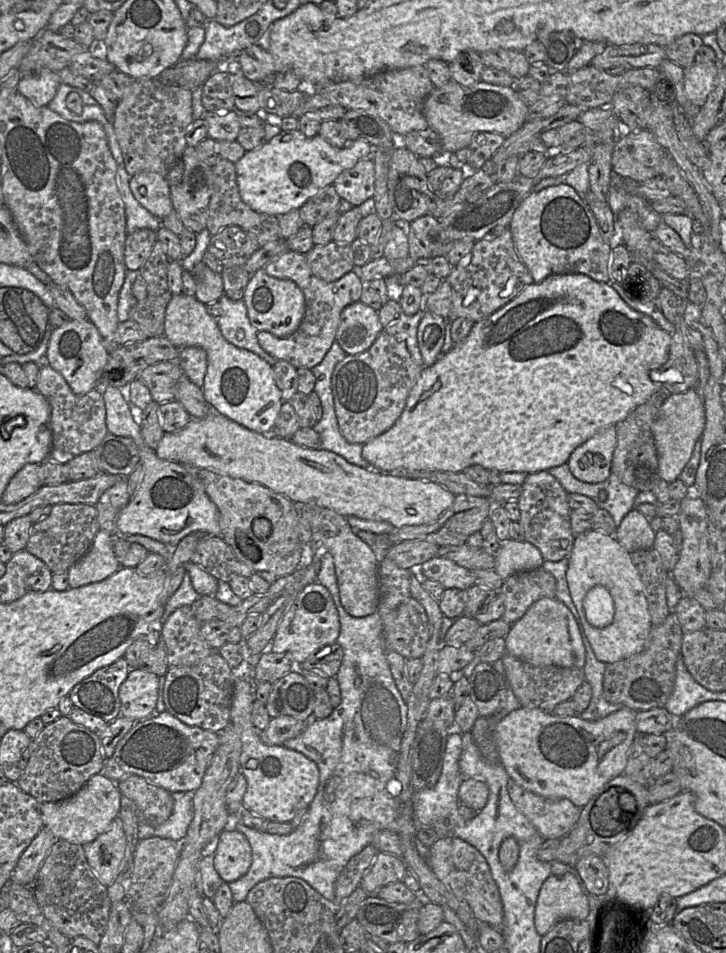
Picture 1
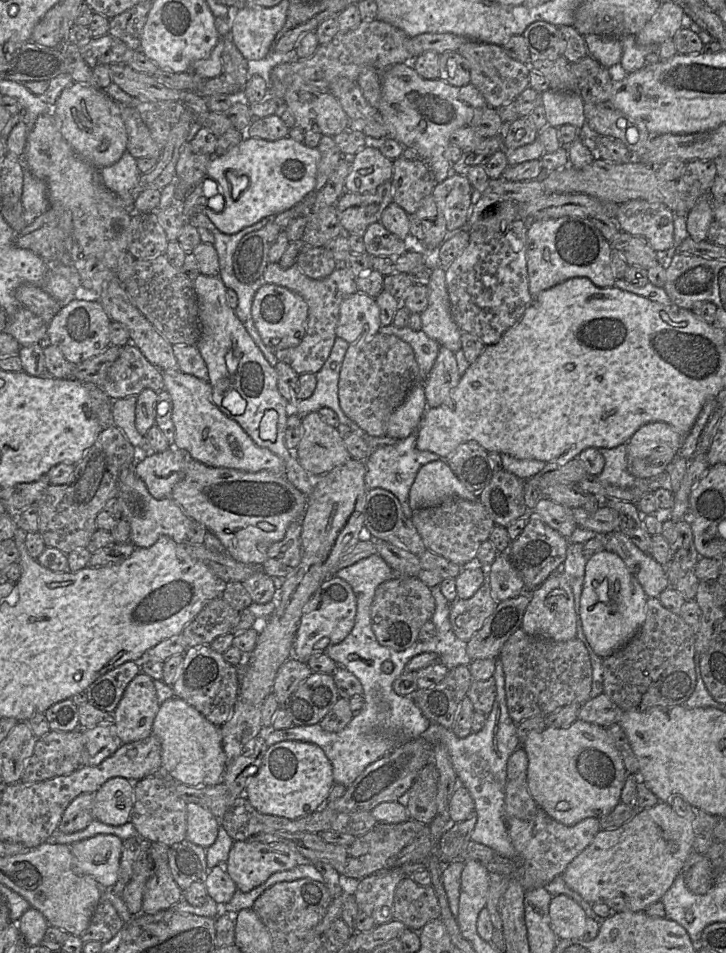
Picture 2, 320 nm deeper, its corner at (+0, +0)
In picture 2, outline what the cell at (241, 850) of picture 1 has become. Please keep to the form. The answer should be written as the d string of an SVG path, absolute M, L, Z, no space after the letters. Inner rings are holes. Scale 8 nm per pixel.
M234 841L227 861L226 872L236 884L237 889L247 893L263 884L272 874L290 870L298 864L311 863L299 852L284 843L263 843L260 841Z

